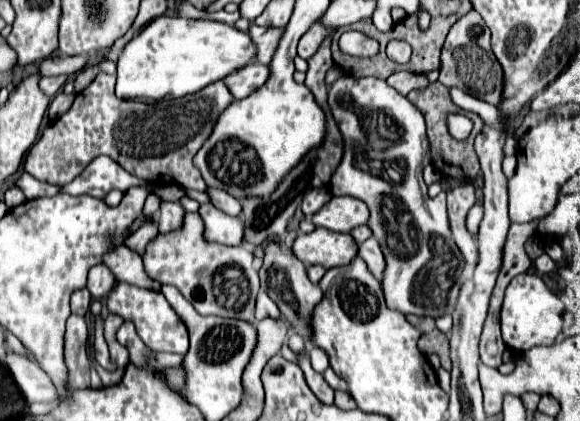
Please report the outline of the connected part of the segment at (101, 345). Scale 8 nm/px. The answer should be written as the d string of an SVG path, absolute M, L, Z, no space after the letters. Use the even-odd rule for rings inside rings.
M101 314L96 316L94 327L95 359L105 369L113 371L116 365L110 359L109 348L104 338L104 324Z

